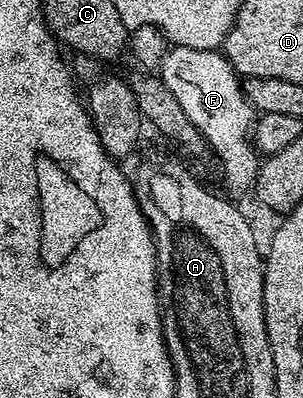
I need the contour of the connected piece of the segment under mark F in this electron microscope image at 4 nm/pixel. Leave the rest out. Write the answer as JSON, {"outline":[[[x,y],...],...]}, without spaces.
{"outline":[[[172,46],[159,60],[157,74],[165,81],[169,93],[177,97],[177,105],[185,109],[185,117],[203,135],[210,154],[220,159],[219,167],[228,189],[234,193],[252,190],[261,162],[251,140],[257,112],[243,91],[239,72],[222,50]]]}

